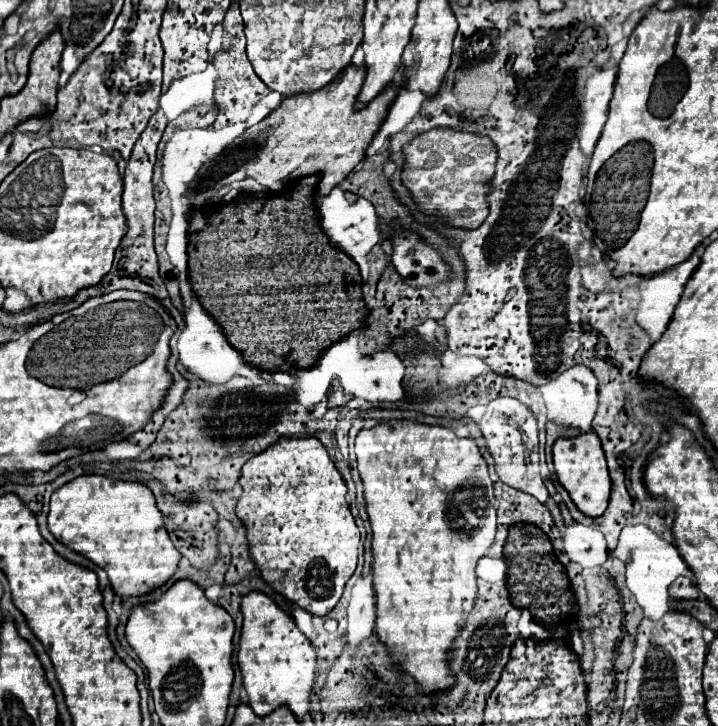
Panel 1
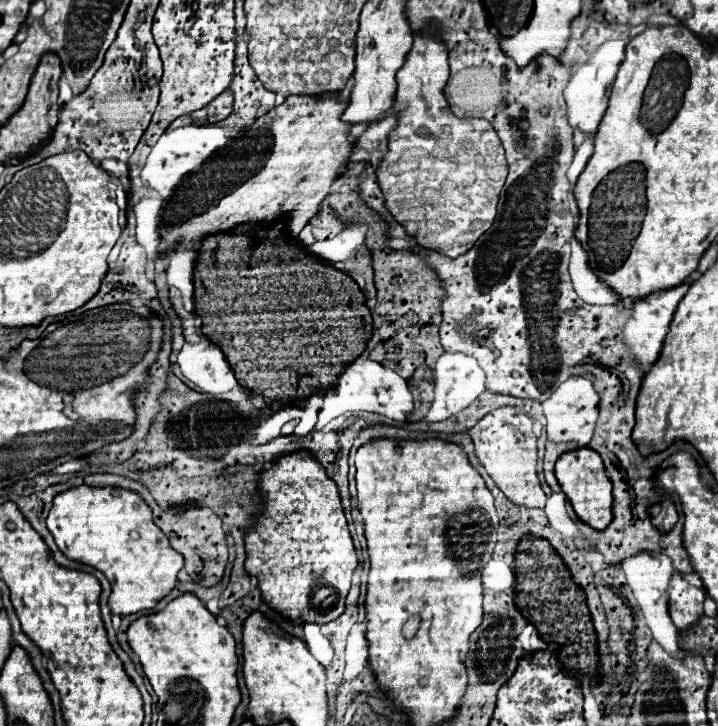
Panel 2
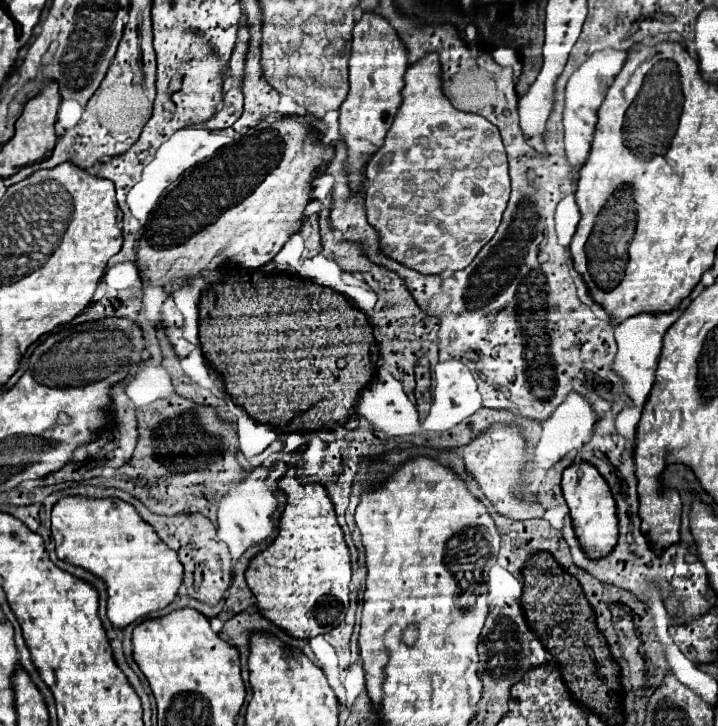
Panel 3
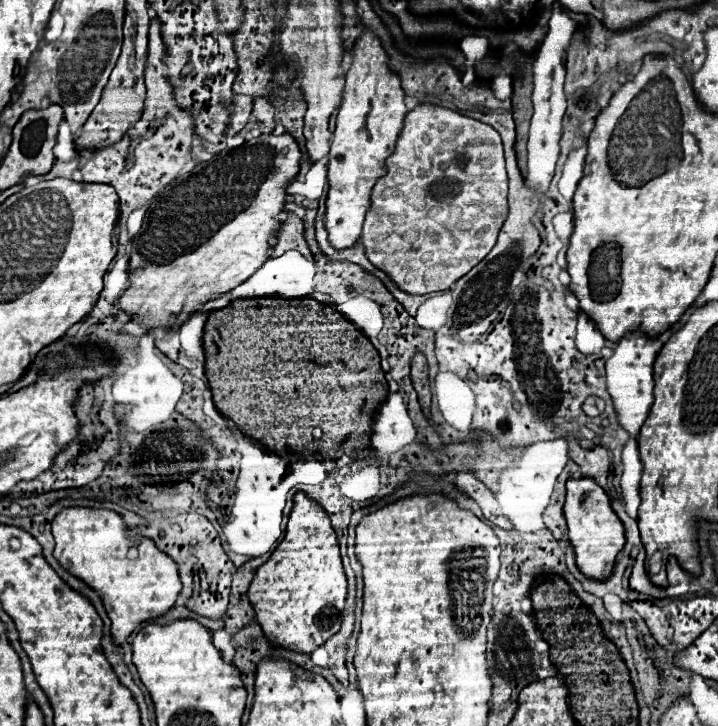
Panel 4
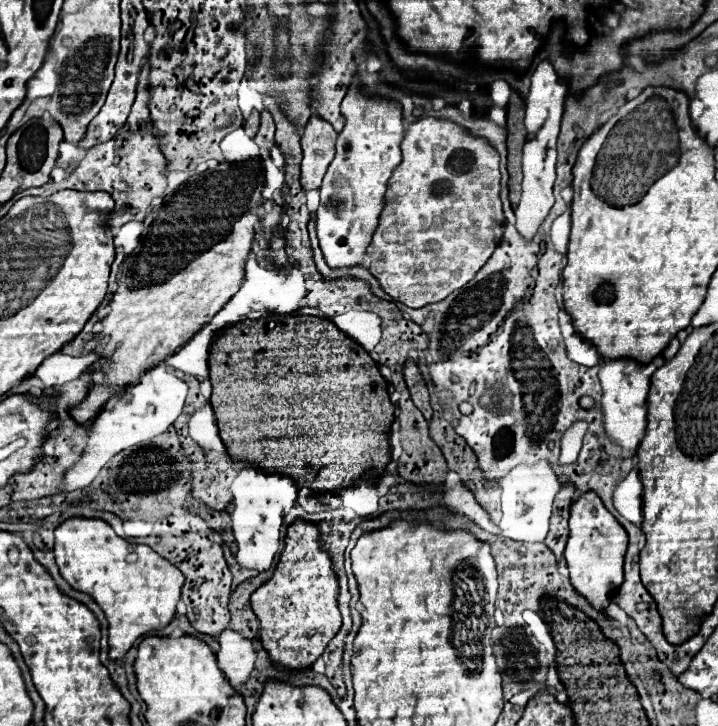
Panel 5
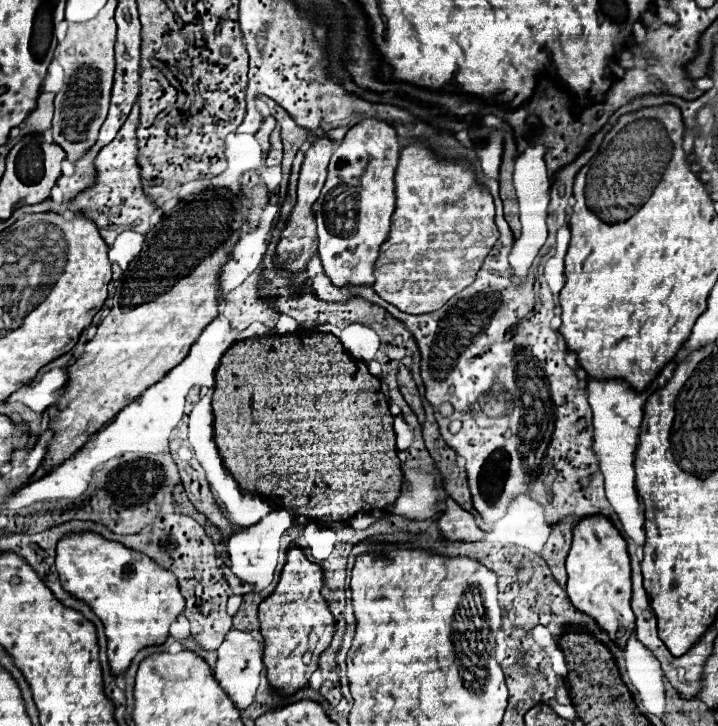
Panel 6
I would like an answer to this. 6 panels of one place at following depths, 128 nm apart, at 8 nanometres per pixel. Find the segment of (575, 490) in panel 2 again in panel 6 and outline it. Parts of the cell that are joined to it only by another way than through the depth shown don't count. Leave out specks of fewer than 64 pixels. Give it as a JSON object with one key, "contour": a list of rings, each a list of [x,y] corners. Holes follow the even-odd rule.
{"contour":[[[596,516],[592,520],[582,520],[574,528],[574,542],[566,558],[566,570],[566,592],[574,608],[588,614],[604,632],[608,632],[610,640],[618,644],[618,648],[626,648],[628,638],[636,628],[634,612],[630,608],[632,570],[626,552],[626,540],[620,536],[620,532],[614,528],[610,520],[604,520],[604,516]]]}

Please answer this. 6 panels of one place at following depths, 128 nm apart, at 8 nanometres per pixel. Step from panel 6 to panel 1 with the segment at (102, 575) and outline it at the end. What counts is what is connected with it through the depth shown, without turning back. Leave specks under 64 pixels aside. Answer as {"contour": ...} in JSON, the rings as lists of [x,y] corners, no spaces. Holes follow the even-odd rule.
{"contour":[[[78,476],[76,480],[64,484],[52,494],[50,512],[48,512],[48,530],[54,534],[58,542],[68,546],[70,550],[86,556],[96,566],[104,568],[114,592],[120,598],[126,596],[144,596],[152,590],[166,584],[180,562],[180,552],[174,548],[172,540],[168,540],[168,532],[164,532],[164,522],[160,510],[156,508],[154,494],[138,482],[120,482],[108,476]]]}

